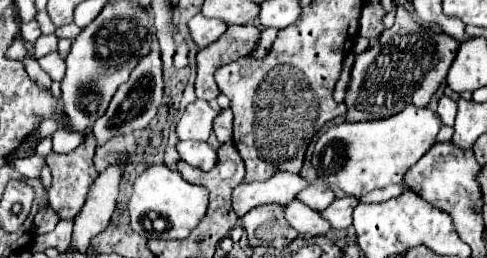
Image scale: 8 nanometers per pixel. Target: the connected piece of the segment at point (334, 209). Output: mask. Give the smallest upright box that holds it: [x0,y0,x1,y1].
[322,196,358,230]

